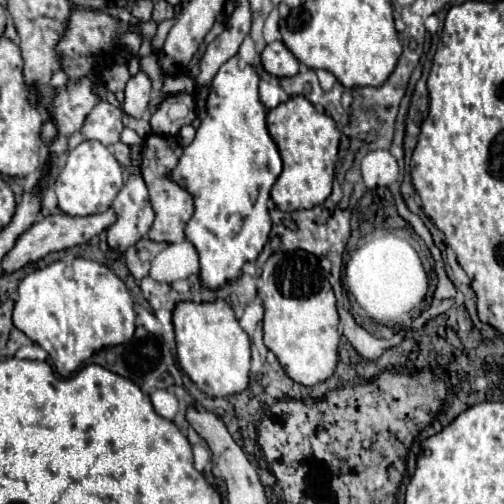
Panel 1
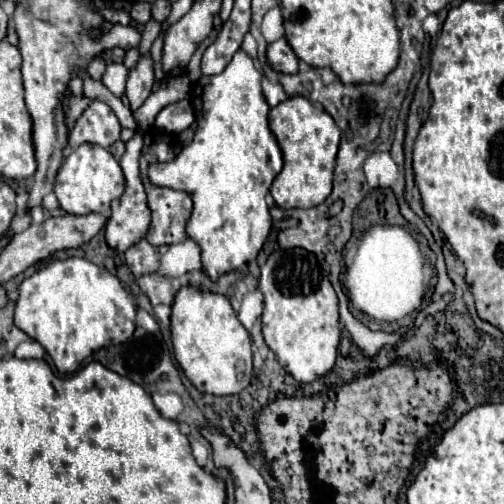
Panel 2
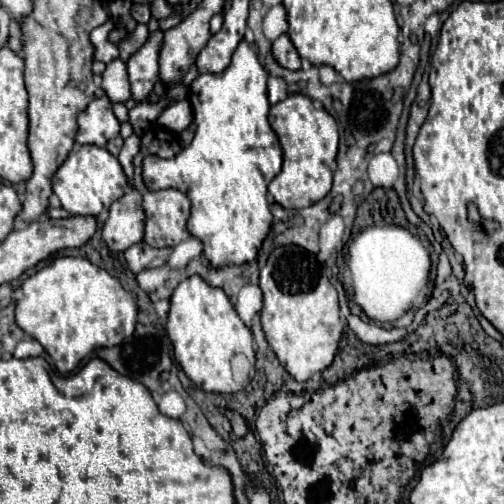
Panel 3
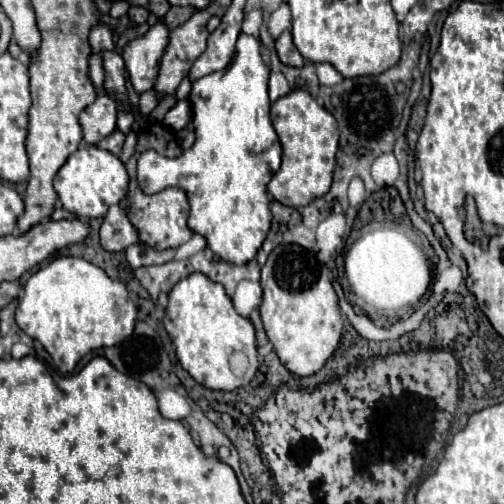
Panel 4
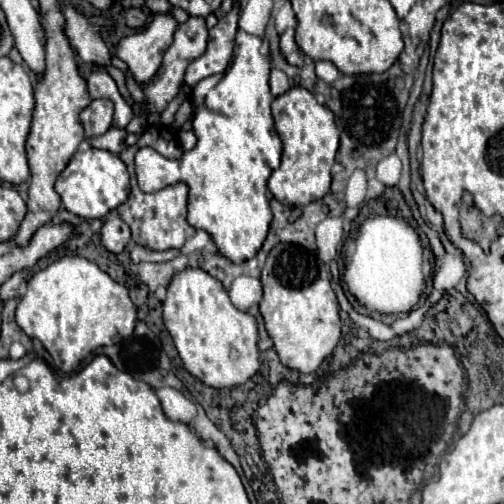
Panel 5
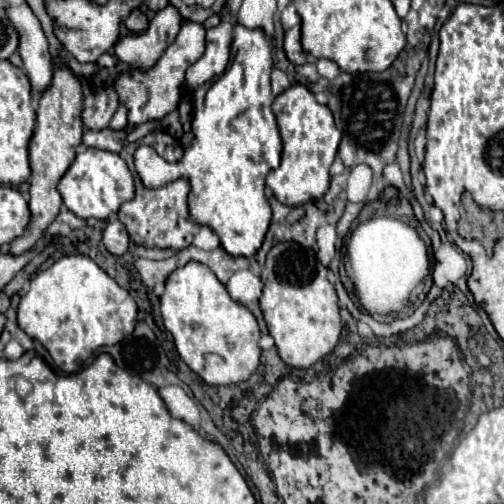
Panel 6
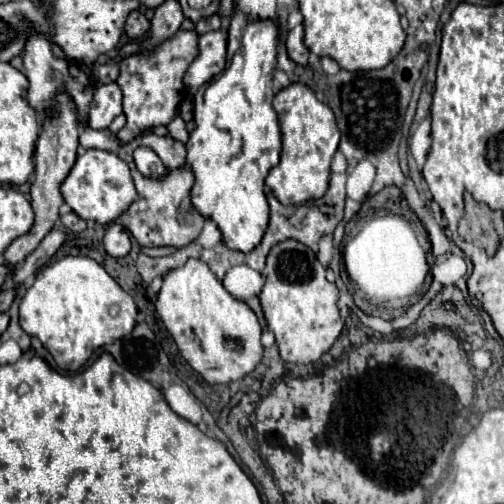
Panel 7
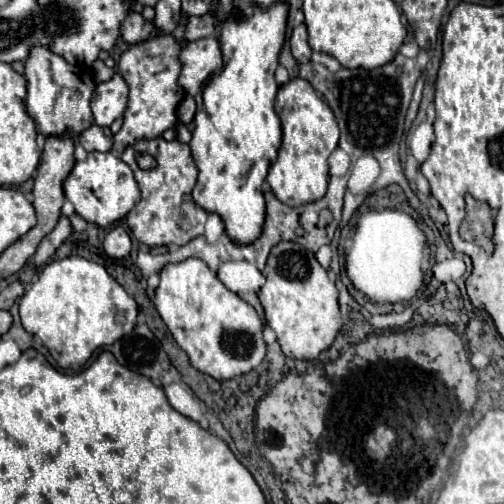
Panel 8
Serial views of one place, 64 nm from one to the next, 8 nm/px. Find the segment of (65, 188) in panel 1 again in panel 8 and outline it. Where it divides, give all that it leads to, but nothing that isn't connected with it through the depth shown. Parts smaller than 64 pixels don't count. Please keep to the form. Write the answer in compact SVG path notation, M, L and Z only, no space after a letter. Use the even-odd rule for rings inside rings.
M90 152L86 160L76 162L64 182L64 194L66 200L72 202L76 214L80 214L86 222L94 222L102 228L122 220L140 200L140 190L130 166L114 152Z

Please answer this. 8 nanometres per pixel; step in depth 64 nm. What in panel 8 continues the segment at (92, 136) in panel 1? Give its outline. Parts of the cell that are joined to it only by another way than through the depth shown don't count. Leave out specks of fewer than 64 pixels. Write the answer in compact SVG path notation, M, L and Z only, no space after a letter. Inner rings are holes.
M114 74L112 80L98 84L92 96L94 124L110 126L116 118L120 118L126 110L126 98L128 98L128 86L120 78L120 74Z

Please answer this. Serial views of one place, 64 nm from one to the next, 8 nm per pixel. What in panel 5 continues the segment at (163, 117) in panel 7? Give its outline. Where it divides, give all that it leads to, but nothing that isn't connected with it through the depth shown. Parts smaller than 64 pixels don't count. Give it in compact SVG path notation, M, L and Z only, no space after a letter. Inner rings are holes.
M190 16L184 24L180 24L174 32L174 42L170 44L170 48L164 54L162 60L162 68L158 70L158 74L154 76L154 80L150 80L148 84L142 86L142 90L146 92L146 110L148 112L162 112L166 108L166 104L178 94L182 82L184 82L184 72L188 68L188 64L192 60L196 60L198 56L204 54L208 42L208 28L206 28L206 20L198 18L198 16Z

